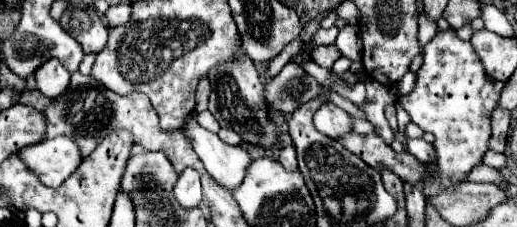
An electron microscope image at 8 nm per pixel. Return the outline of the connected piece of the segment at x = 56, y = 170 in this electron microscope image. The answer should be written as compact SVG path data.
M55 137L27 145L17 151L17 155L47 187L59 187L83 159L75 141L67 137Z

